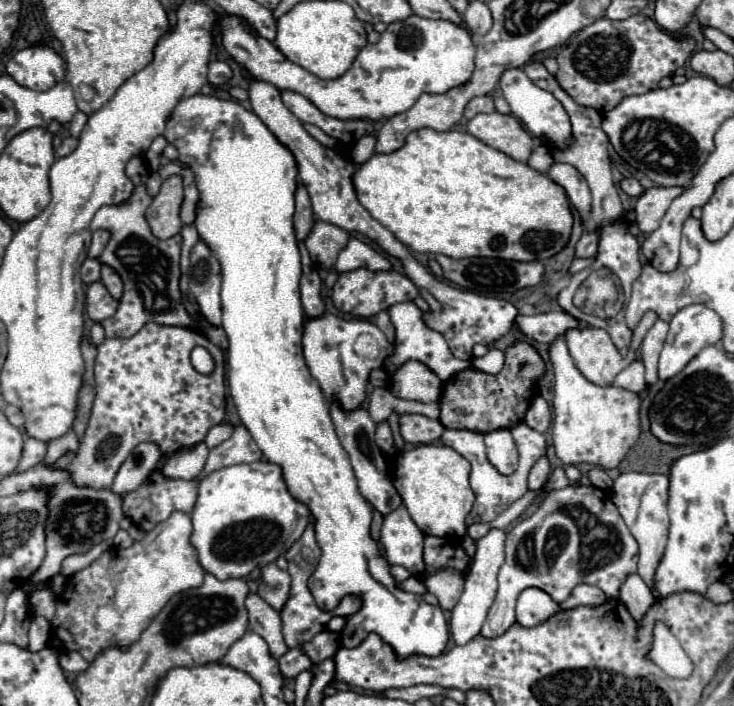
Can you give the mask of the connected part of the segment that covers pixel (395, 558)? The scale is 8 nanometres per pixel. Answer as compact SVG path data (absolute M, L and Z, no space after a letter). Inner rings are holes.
M404 505L384 517L380 543L390 565L402 565L416 577L424 575L424 533L416 527Z

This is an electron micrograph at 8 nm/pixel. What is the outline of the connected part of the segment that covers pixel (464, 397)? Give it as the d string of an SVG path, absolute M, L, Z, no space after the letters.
M516 341L506 349L506 363L498 375L486 375L476 369L464 369L444 383L440 399L440 423L450 429L470 429L488 433L500 427L514 427L522 421L530 399L538 391L540 377L546 375L546 365L540 353L526 341Z

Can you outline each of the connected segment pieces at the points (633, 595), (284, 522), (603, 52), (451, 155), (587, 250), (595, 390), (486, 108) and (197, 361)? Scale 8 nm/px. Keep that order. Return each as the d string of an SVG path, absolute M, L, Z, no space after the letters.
M632 573L620 587L620 601L630 609L634 619L638 619L642 617L642 613L646 613L646 609L650 609L656 599L652 597L646 583L636 573Z
M264 461L230 465L200 481L190 543L206 573L216 579L246 577L252 569L276 561L286 541L296 541L308 523L308 509L288 493L278 465Z
M634 15L626 21L602 17L576 33L566 49L558 53L558 85L584 107L610 111L622 97L646 93L658 87L662 77L670 77L696 51L694 37L678 37L662 31L654 19Z
M420 129L408 135L406 143L402 149L388 153L388 155L372 155L356 173L354 173L354 187L358 193L358 201L362 203L362 207L376 219L380 221L386 229L390 229L394 233L394 237L398 237L398 241L402 241L408 249L416 251L416 253L442 253L448 257L494 257L494 259L508 259L508 261L544 261L554 257L556 253L560 253L572 235L572 225L574 225L574 215L572 215L572 207L570 201L566 197L566 191L552 181L546 173L538 173L536 169L528 167L528 163L520 163L512 157L508 157L502 151L496 151L488 145L484 145L482 141L478 141L476 137L472 137L470 133L464 131L434 131L434 129Z
M596 227L584 231L576 245L576 257L594 257L598 251L598 241L600 241L600 233Z
M562 337L550 345L550 359L556 375L552 437L558 459L566 465L588 463L602 469L616 469L640 437L640 397L614 385L594 385L582 377Z
M484 95L484 97L474 97L466 109L464 109L464 117L466 119L472 119L474 115L478 113L492 113L494 111L494 101L490 95Z
M194 347L192 349L192 355L194 355L194 369L198 371L198 373L202 373L202 375L210 375L212 371L214 371L214 359L212 359L212 355L208 353L208 349L204 349L204 347Z

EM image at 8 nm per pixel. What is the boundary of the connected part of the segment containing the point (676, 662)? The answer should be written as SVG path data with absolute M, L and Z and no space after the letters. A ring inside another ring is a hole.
M664 623L654 625L652 647L646 657L670 677L688 677L692 673L690 657Z

